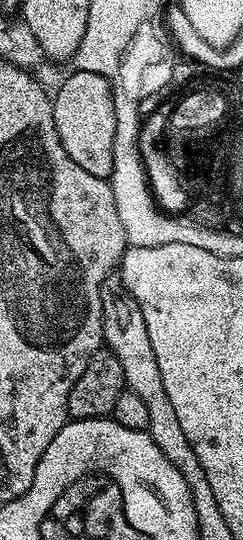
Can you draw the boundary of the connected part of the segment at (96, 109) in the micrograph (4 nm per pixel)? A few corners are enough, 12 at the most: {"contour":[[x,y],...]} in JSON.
{"contour":[[77,69],[52,98],[59,140],[86,172],[113,172],[111,83]]}

